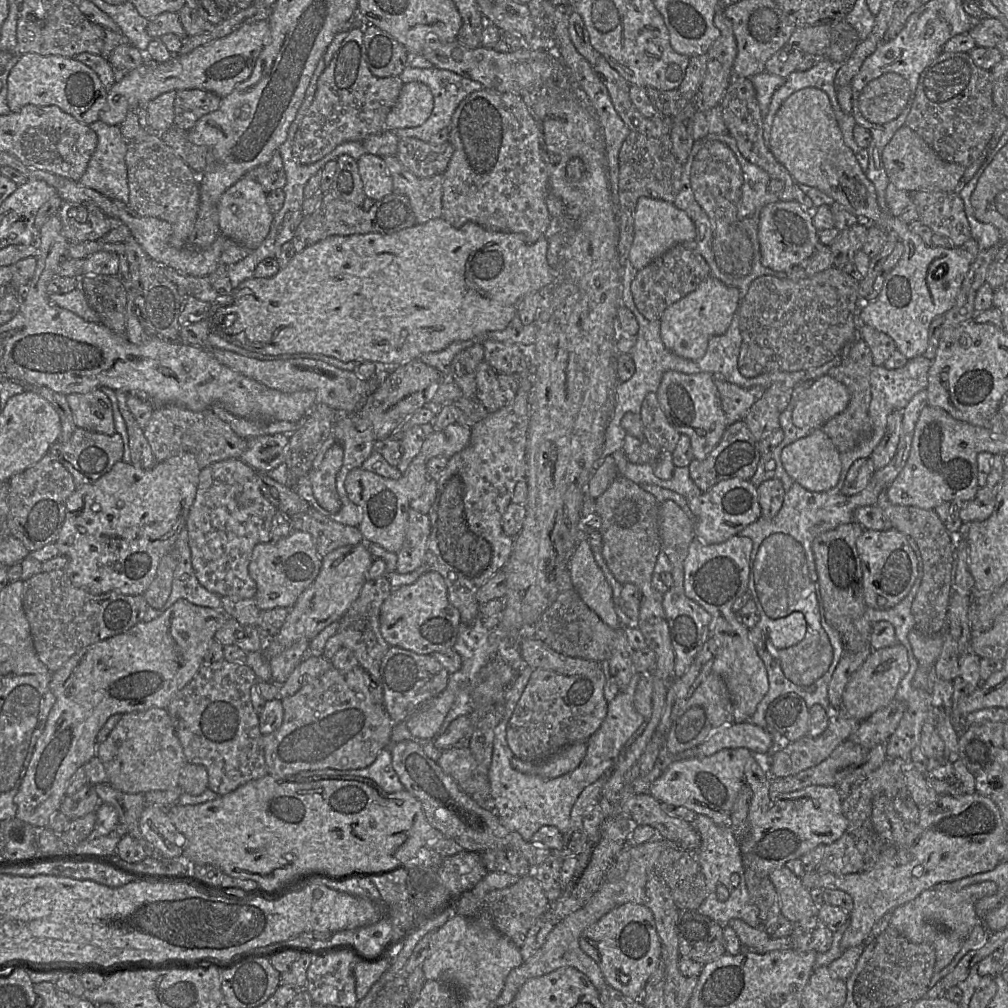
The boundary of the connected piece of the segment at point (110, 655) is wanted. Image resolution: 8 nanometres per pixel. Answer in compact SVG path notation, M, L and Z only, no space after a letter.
M179 599L155 619L141 621L126 632L82 648L53 672L49 687L55 696L55 703L36 740L26 773L14 796L17 806L15 817L39 829L49 826L51 818L60 809L71 777L79 767L96 756L96 737L108 718L117 713L146 711L152 707L167 709L173 696L200 669L216 631L227 619L222 609L198 606Z

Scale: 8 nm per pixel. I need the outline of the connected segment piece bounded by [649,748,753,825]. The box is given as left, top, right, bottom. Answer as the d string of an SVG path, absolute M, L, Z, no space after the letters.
M729 748L710 756L674 762L651 784L649 794L660 802L684 806L696 814L703 814L717 825L729 825L733 804L746 783L745 764L752 755L746 748Z

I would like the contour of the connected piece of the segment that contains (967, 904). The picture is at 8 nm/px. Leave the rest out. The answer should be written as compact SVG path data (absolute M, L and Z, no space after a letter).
M992 881L972 884L958 891L928 889L908 903L896 907L892 911L890 926L910 942L930 945L936 954L934 973L939 973L950 964L973 928L981 922L976 914L976 902L996 892L997 885Z

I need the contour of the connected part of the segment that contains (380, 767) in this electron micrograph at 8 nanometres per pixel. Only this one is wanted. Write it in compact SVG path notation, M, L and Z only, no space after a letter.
M388 747L382 749L376 760L368 767L363 769L351 769L351 770L343 770L345 775L333 775L333 776L362 776L373 780L382 790L386 793L394 793L399 792L404 788L403 784L401 783L397 773L395 772L392 764L392 755Z

